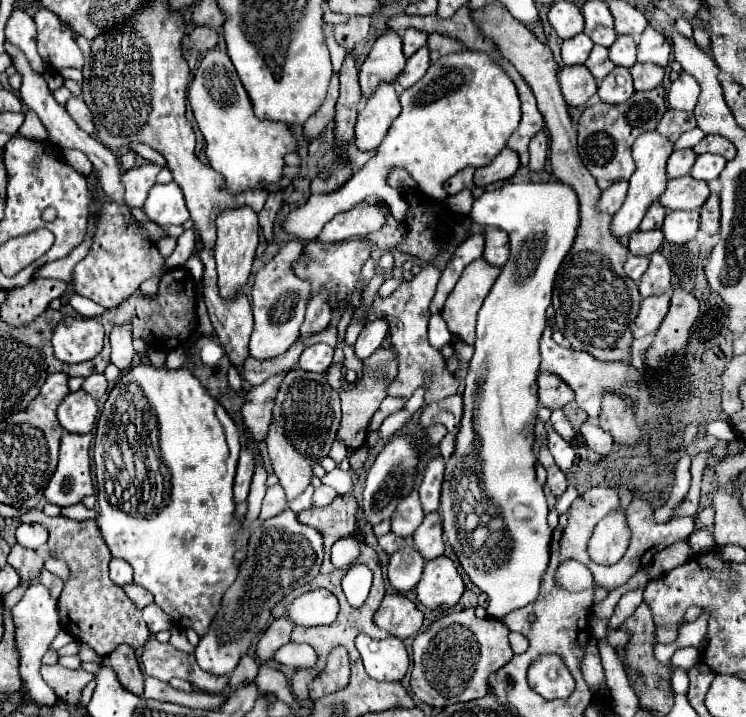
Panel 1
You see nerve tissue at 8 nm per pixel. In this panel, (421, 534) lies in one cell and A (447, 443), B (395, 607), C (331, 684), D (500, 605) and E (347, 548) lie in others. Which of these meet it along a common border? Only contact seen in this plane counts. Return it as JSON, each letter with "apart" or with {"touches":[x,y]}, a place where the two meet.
{"A":"apart","B":"apart","C":"apart","D":{"touches":[442,526]},"E":"apart"}

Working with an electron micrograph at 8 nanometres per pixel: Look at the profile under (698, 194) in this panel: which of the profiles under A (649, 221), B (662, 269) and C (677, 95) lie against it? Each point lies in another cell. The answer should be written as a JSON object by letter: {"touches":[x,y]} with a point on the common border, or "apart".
{"A":{"touches":[662,205]},"B":"apart","C":"apart"}

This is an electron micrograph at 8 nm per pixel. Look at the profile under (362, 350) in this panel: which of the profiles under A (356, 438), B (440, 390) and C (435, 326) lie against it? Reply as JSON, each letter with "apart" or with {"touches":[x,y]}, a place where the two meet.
{"A":{"touches":[371,353]},"B":{"touches":[382,316]},"C":"apart"}

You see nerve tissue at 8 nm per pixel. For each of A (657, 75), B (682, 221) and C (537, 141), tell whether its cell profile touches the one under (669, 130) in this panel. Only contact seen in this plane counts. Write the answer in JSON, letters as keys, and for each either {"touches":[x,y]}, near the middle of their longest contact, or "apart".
{"A":"apart","B":"apart","C":"apart"}

